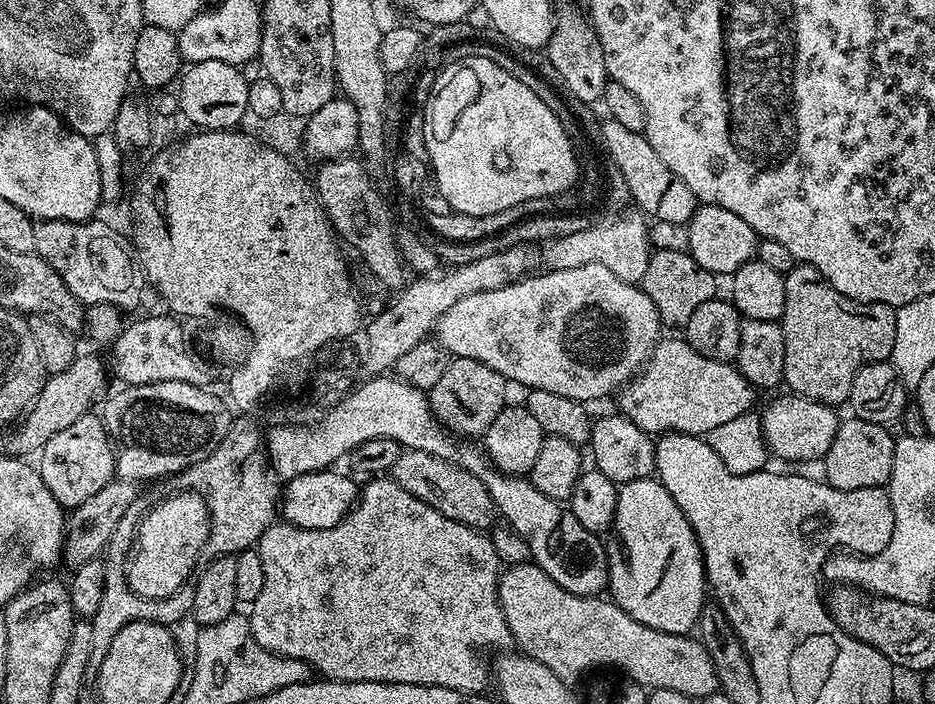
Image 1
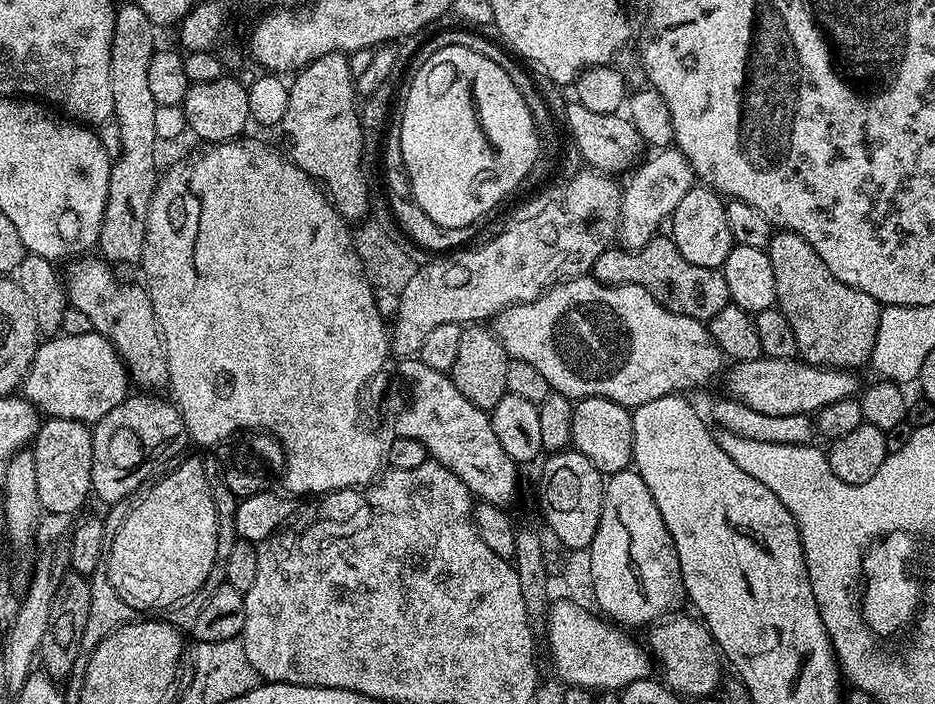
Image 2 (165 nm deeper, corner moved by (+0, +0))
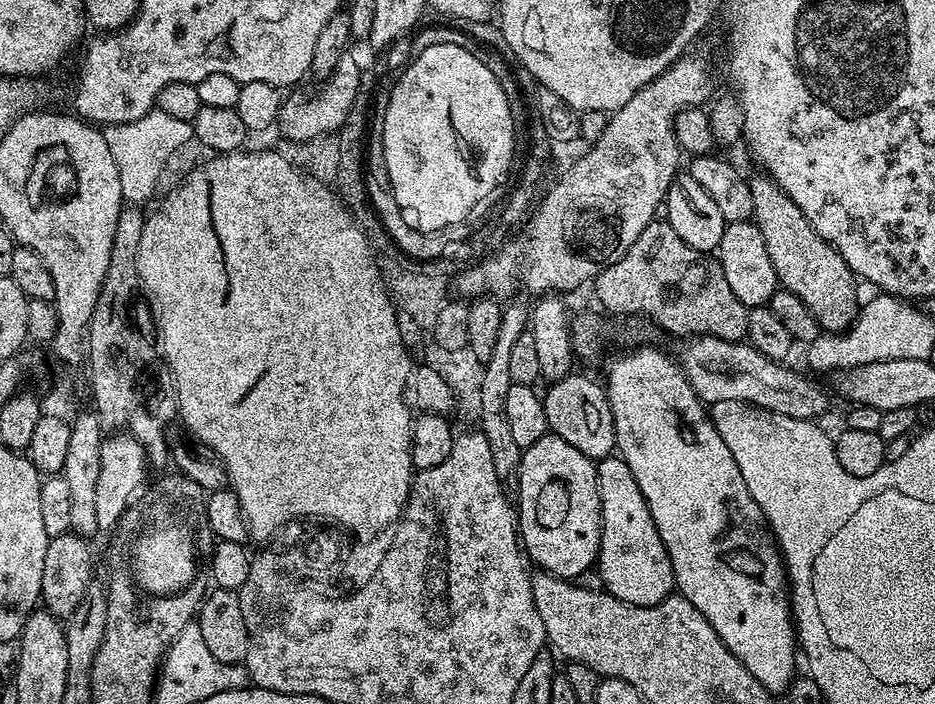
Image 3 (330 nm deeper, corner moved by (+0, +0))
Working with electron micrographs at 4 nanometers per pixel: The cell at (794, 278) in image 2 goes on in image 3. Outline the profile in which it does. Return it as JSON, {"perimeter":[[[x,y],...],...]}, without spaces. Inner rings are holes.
{"perimeter":[[[766,174],[759,175],[747,177],[750,194],[754,198],[752,214],[758,230],[762,230],[766,254],[770,254],[770,262],[774,262],[779,287],[798,294],[825,333],[839,333],[846,322],[855,320],[858,315],[857,277],[853,276],[850,266],[842,262],[842,254],[838,254],[838,250],[822,239],[814,226],[810,226],[806,214],[798,210],[794,198],[790,198]]]}

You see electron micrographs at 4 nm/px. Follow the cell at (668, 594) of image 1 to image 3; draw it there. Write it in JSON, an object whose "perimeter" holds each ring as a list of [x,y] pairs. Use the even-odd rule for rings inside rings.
{"perimeter":[[[613,454],[596,464],[596,481],[600,495],[600,555],[598,569],[604,583],[604,591],[609,592],[627,604],[634,606],[654,606],[667,596],[673,595],[676,579],[670,566],[670,554],[662,546],[658,526],[650,514],[630,466]]]}

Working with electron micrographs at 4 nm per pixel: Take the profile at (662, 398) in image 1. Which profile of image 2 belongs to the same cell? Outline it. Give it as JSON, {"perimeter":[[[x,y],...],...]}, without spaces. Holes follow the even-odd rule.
{"perimeter":[[[761,354],[757,360],[741,360],[733,363],[731,368],[727,373],[731,399],[740,400],[750,406],[750,410],[758,410],[761,414],[812,416],[834,402],[853,399],[858,392],[855,371],[822,368],[818,364],[806,364],[796,358],[787,360]]]}

